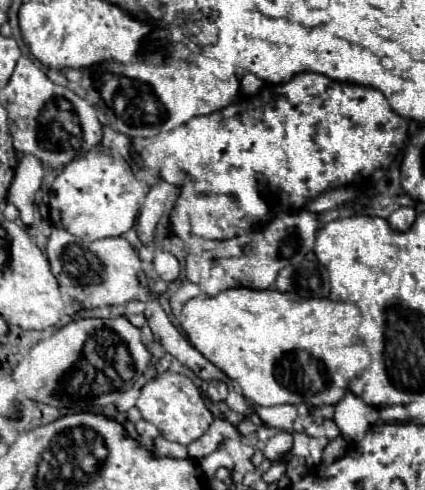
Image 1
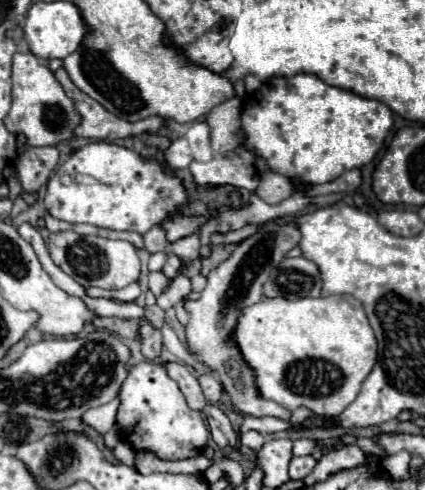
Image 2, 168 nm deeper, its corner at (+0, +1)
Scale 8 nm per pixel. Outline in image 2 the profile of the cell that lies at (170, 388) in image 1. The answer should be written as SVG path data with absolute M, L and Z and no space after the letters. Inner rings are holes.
M141 362L137 366L129 368L129 376L119 392L121 406L117 414L117 422L121 424L121 438L129 442L135 450L153 450L159 458L177 460L177 458L191 458L203 452L207 440L209 440L209 428L203 418L203 412L195 412L187 406L187 400L183 392L179 390L177 382L173 382L167 374L163 364L159 362Z

